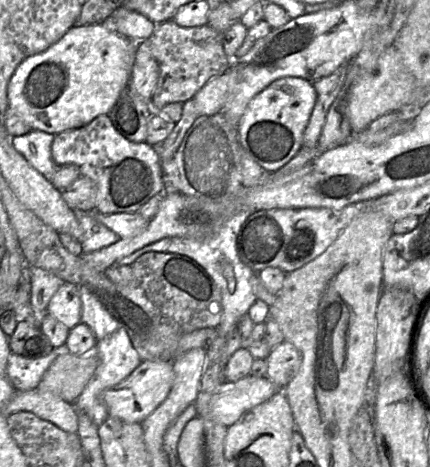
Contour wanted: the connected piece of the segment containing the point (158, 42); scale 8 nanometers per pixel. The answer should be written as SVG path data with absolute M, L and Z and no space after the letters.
M172 19L157 24L147 39L159 67L156 88L150 106L156 112L170 103L184 103L212 78L228 71L231 59L223 49L223 34L209 25L181 27Z

